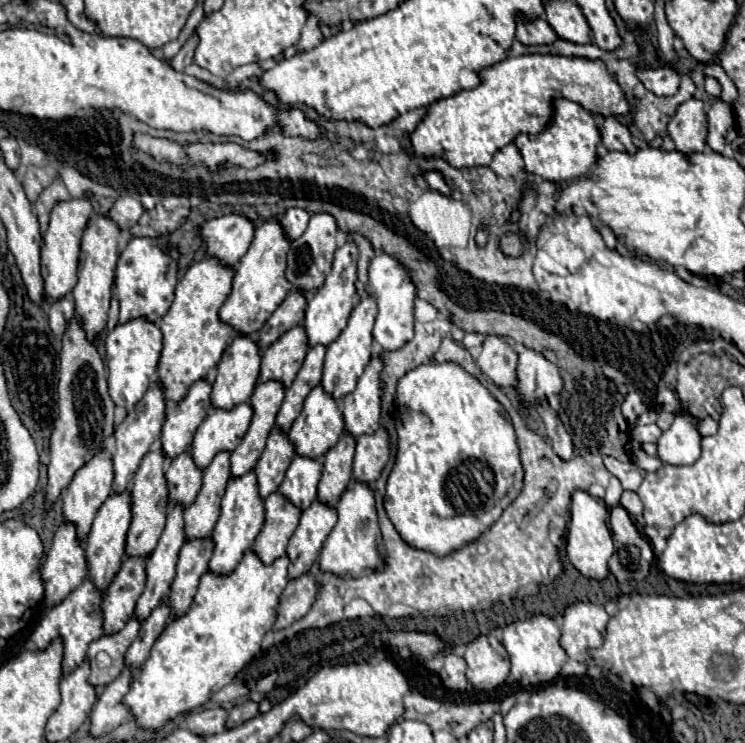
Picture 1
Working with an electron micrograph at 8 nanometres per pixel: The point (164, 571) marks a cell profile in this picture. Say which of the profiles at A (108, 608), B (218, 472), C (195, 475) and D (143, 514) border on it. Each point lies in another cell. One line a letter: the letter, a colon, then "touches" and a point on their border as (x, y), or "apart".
A: touches (143, 588)
B: touches (183, 525)
C: touches (179, 505)
D: touches (161, 532)

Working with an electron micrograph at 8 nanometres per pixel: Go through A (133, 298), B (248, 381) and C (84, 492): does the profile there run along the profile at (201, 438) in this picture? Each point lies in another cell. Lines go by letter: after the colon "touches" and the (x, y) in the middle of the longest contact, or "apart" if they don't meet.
A: apart
B: touches (232, 407)
C: apart

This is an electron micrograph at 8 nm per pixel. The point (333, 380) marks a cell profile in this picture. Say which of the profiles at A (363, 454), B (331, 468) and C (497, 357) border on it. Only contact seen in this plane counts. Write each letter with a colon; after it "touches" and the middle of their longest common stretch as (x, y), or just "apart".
A: apart
B: apart
C: apart

